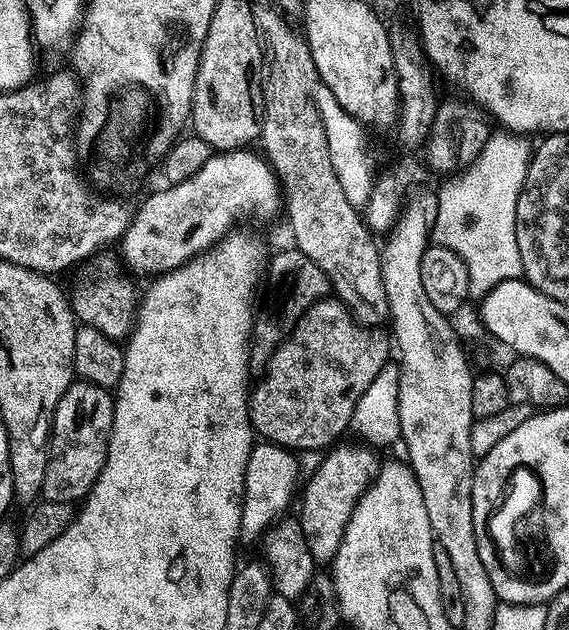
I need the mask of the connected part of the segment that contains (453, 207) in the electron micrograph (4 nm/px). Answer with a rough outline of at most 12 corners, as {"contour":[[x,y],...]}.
{"contour":[[497,131],[436,190],[432,240],[484,298],[522,276],[528,136]]}

